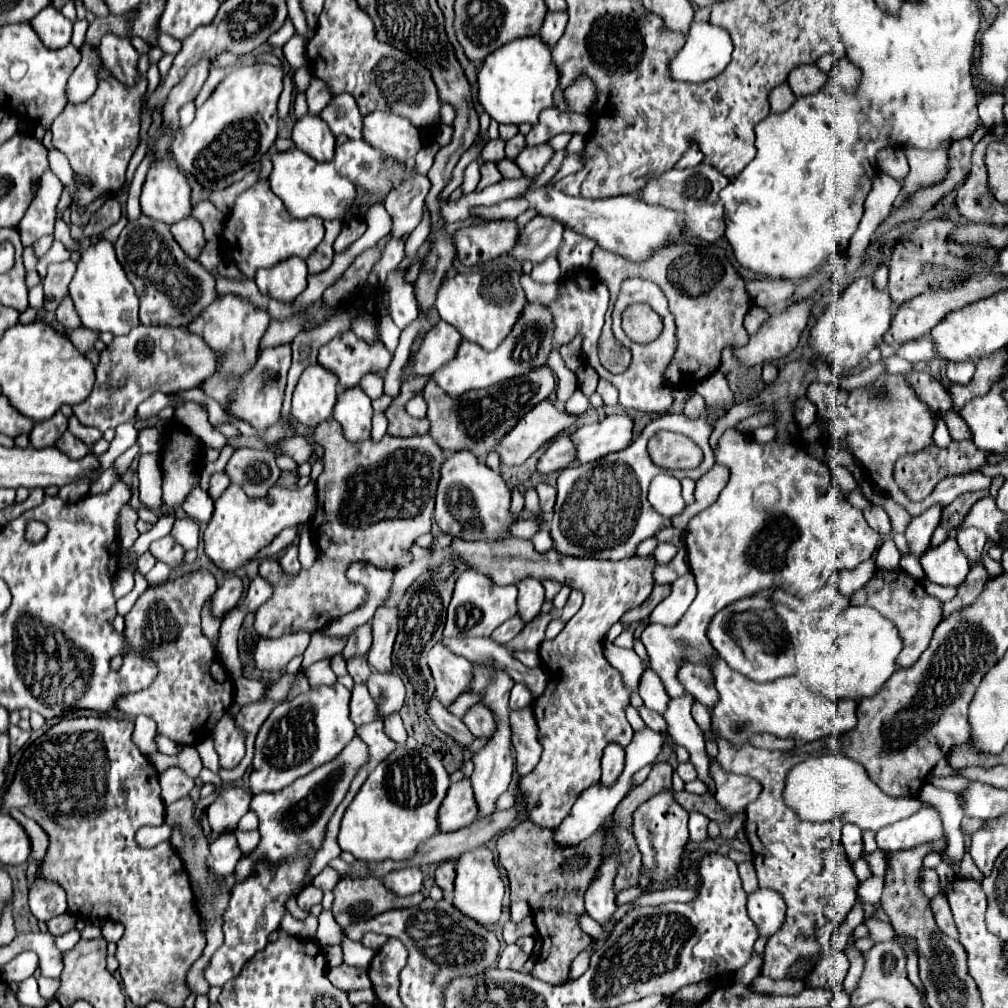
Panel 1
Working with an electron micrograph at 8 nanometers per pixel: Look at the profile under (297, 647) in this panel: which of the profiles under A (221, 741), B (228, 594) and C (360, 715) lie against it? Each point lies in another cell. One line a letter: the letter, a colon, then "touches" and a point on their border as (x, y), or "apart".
A: apart
B: apart
C: apart

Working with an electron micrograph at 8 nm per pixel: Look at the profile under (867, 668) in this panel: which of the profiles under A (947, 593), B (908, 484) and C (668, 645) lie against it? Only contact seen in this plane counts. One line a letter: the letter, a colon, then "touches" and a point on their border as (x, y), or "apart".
A: apart
B: apart
C: touches (816, 587)

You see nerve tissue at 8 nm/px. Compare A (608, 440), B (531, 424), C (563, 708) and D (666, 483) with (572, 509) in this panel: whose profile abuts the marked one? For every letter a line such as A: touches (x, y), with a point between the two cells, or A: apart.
A: touches (604, 455)
B: apart
C: touches (590, 558)
D: touches (648, 492)

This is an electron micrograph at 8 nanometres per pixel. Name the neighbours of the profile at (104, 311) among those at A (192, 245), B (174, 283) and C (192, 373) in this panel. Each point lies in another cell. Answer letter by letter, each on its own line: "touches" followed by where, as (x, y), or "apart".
A: apart
B: touches (129, 281)
C: touches (127, 332)

